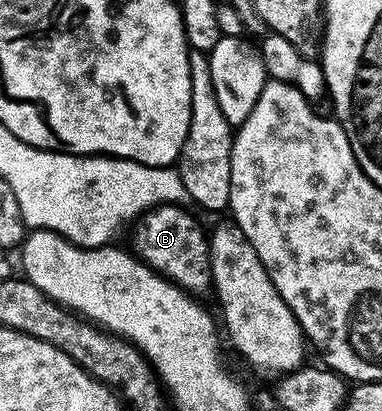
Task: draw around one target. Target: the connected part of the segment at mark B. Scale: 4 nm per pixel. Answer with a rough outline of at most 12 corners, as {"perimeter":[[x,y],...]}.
{"perimeter":[[177,204],[143,213],[134,255],[185,292],[212,287],[209,236]]}

